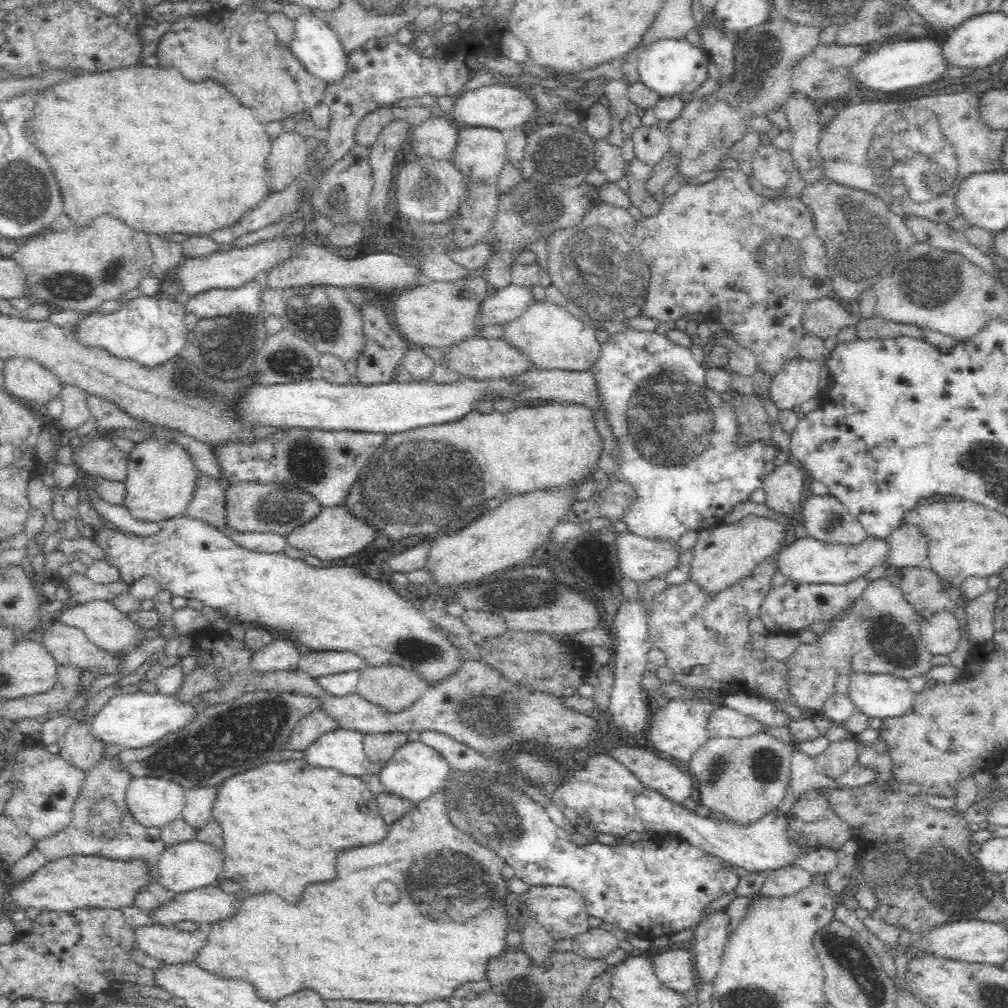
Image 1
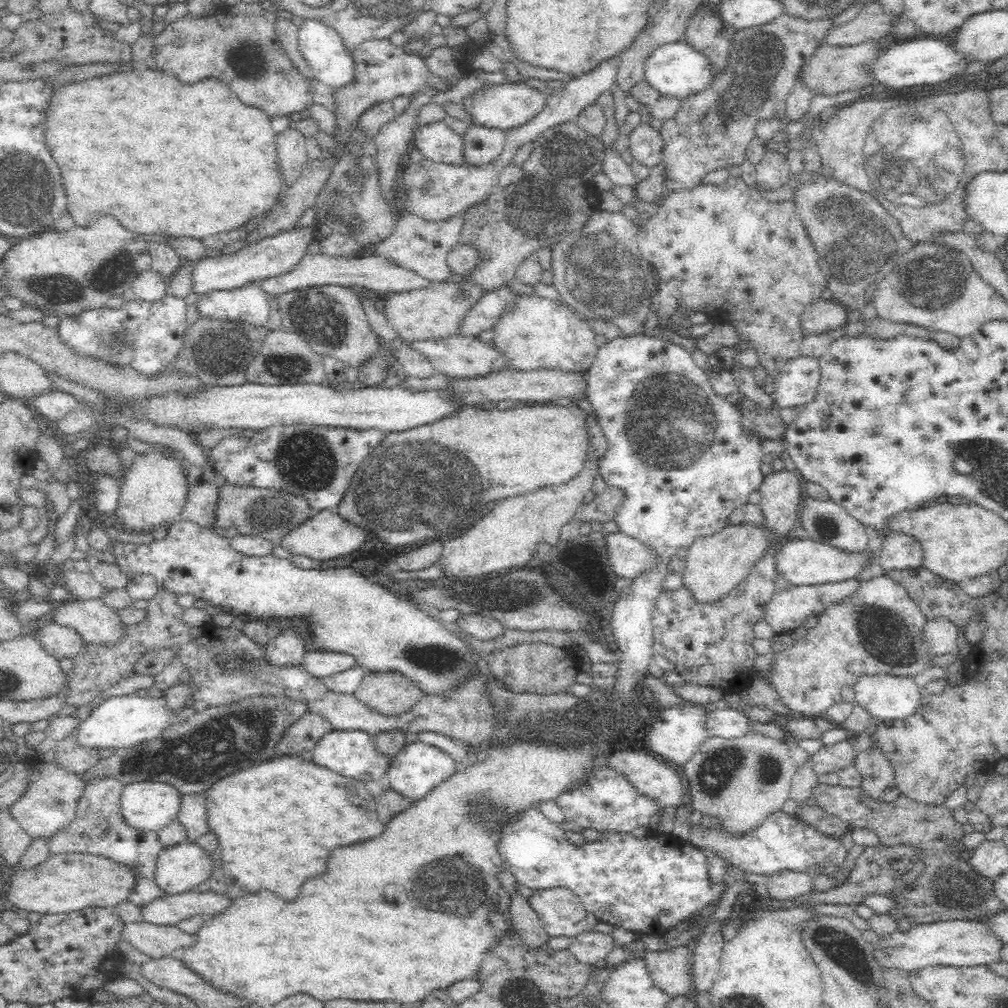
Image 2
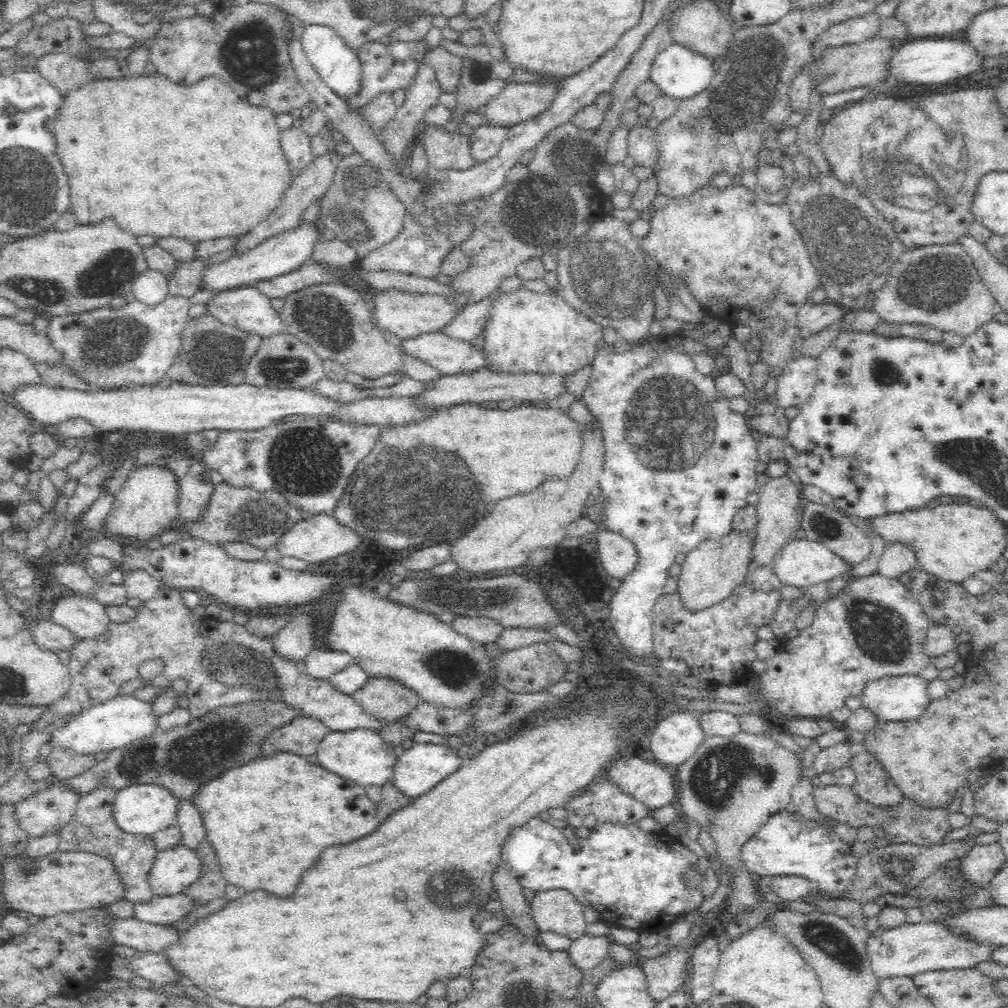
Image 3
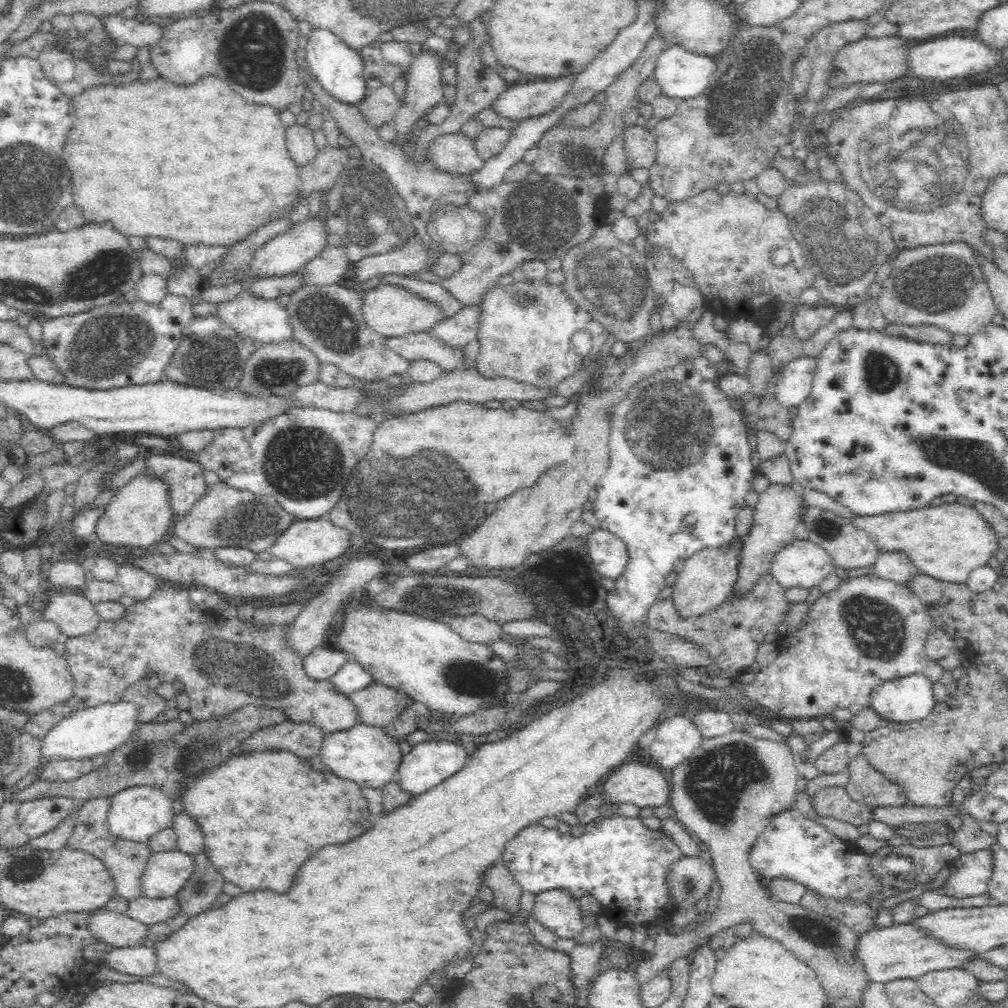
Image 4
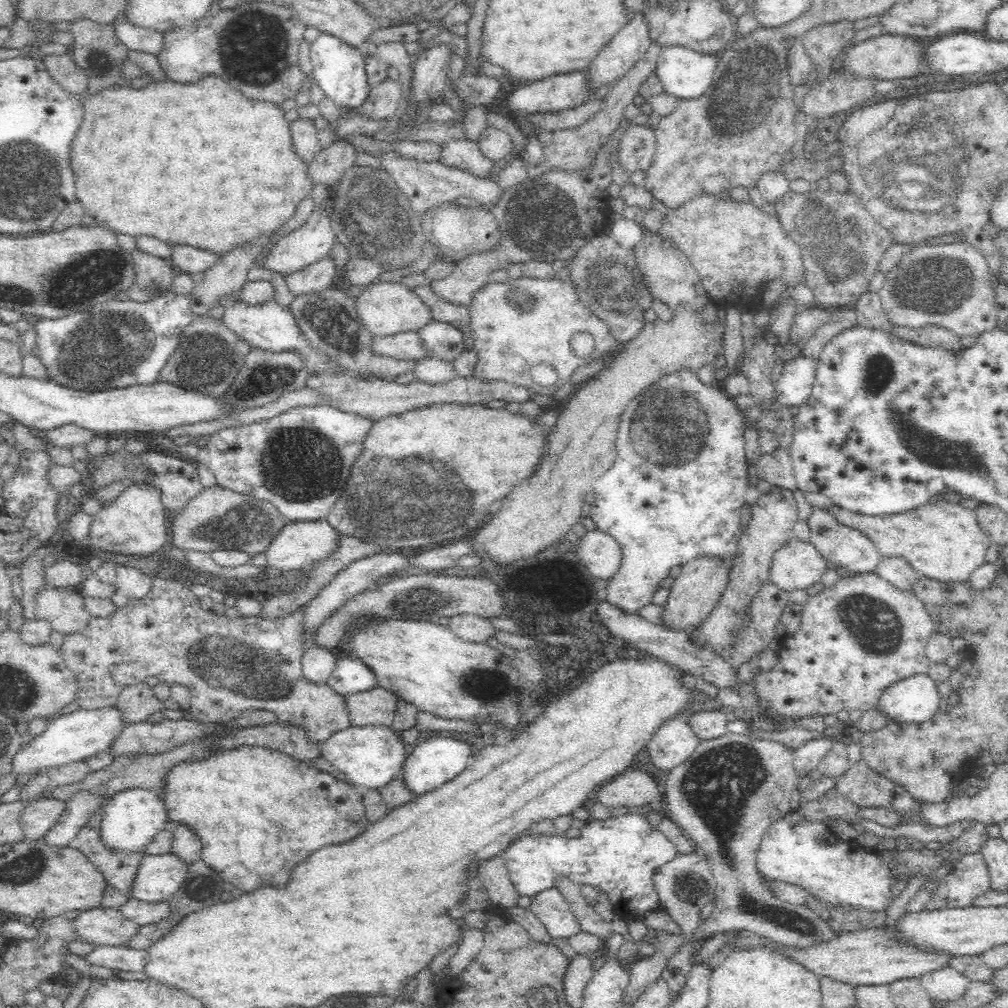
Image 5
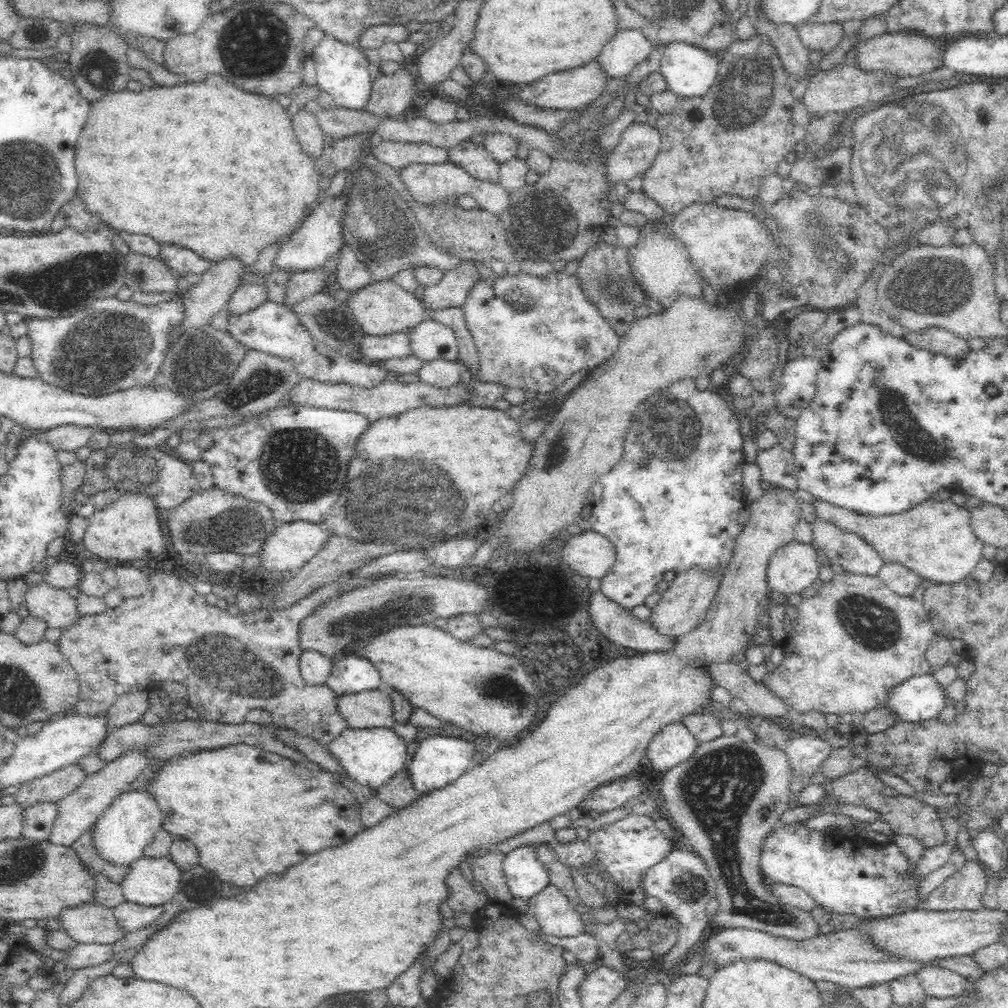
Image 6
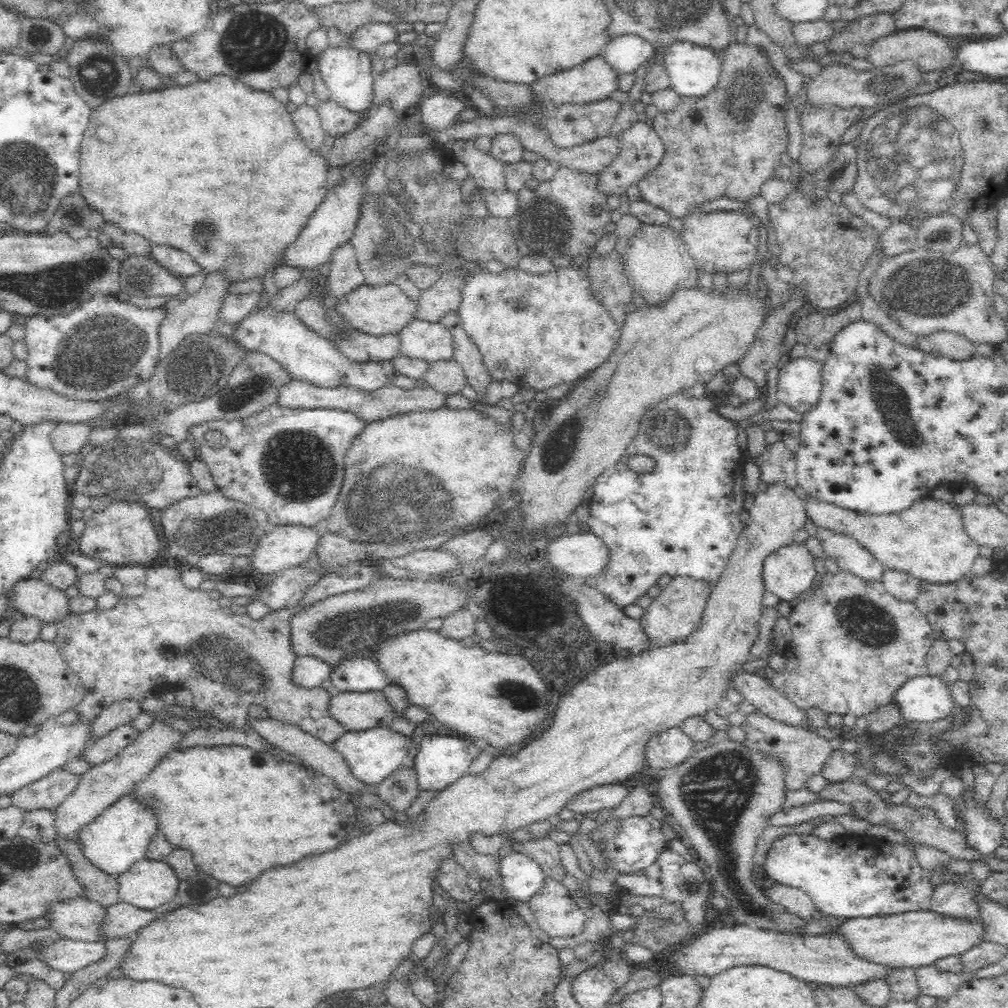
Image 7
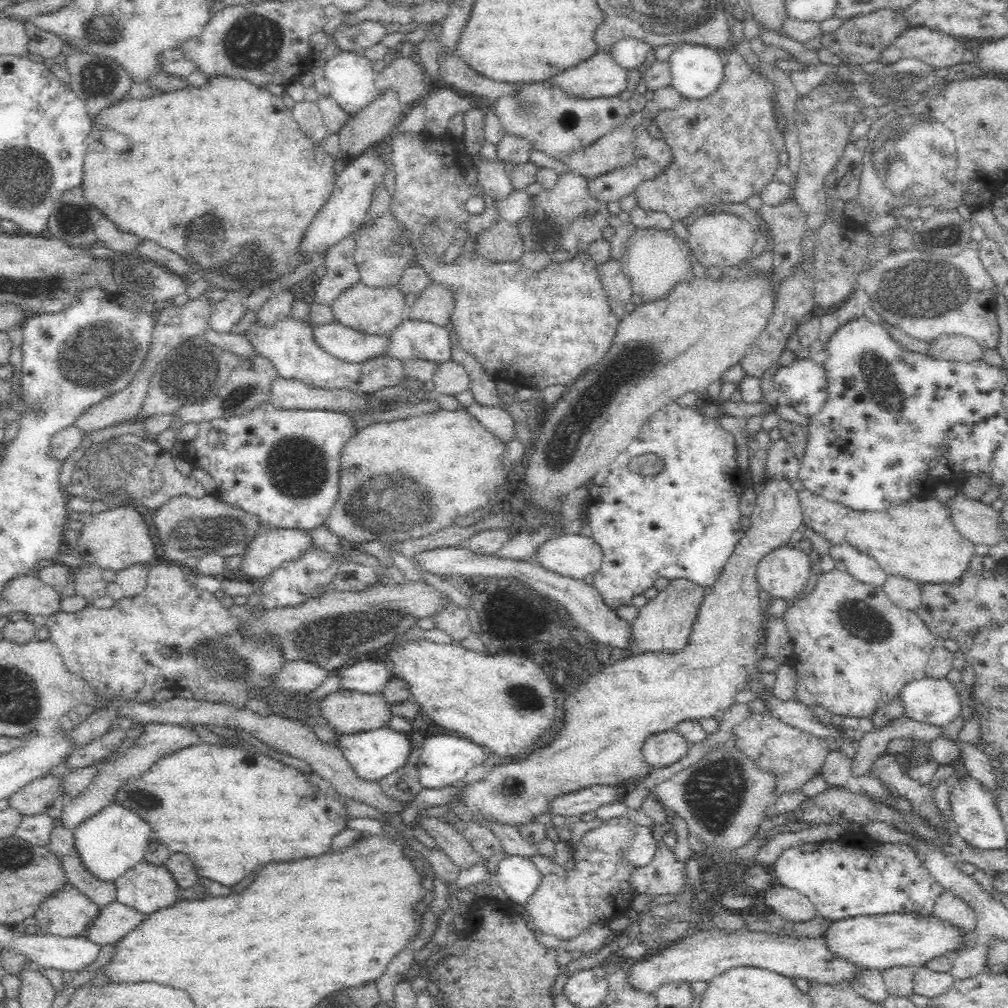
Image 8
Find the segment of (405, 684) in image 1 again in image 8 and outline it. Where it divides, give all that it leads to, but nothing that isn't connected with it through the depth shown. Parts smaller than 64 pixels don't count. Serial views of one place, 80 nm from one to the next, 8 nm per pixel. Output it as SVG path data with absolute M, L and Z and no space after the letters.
M337 688L332 694L321 699L322 717L330 722L339 734L350 734L366 729L380 729L389 727L393 713L383 693L364 694Z

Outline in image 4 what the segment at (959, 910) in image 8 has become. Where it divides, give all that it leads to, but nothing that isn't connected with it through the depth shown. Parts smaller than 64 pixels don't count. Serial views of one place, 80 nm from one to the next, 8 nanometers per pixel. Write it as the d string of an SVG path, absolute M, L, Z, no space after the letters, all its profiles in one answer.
M992 847L962 854L950 863L951 874L943 893L946 896L963 897L985 894L994 868L995 854Z

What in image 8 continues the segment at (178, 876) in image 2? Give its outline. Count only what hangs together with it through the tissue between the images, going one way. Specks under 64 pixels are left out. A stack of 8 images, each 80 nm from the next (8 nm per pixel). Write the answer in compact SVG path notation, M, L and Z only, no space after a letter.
M140 862L116 880L117 901L142 913L174 905L178 883L165 864Z

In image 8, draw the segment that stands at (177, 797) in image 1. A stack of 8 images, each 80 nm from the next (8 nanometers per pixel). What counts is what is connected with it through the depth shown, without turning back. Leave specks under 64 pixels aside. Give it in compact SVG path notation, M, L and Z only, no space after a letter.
M116 801L74 828L73 835L83 864L96 877L108 881L115 881L129 868L145 861L149 842L154 837L149 821L134 809Z

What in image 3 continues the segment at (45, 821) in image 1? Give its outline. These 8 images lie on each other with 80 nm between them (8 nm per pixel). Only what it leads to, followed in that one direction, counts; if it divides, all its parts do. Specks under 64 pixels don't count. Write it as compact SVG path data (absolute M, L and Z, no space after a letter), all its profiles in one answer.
M51 775L48 779L51 779L51 781L47 785L13 804L18 824L31 837L57 834L72 822L74 814L77 812L78 801L81 797L80 793L70 783L64 781L66 778Z

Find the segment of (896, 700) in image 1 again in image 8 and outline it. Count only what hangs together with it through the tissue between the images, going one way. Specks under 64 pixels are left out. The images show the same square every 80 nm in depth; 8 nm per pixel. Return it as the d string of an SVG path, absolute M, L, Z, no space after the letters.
M926 675L908 681L898 697L902 701L904 717L936 727L949 727L962 710L956 685L947 677Z

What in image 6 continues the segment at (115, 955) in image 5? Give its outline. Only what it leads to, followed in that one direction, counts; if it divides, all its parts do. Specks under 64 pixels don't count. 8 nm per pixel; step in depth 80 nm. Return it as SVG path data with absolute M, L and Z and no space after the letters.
M77 943L73 948L63 951L65 957L63 963L66 968L84 968L96 966L96 964L106 964L114 958L112 945L101 945L96 943Z

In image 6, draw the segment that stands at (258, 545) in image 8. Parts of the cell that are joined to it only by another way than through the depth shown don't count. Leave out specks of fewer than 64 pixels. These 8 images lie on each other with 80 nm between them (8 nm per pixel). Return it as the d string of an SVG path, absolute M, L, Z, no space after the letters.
M306 521L284 523L278 526L278 528L272 532L272 536L269 536L268 540L266 540L266 544L264 544L262 552L259 554L260 557L262 557L261 566L268 571L277 572L282 577L300 570L309 560L312 560L322 548L326 547L332 534L333 532L330 530L324 530L320 523Z

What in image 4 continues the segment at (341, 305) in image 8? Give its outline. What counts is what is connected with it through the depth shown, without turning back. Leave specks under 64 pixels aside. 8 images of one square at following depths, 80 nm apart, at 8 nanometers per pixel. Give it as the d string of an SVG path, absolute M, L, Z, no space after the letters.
M376 284L374 289L363 293L362 301L364 301L366 323L374 331L385 337L400 337L408 334L418 334L418 332L426 332L432 330L434 326L442 324L447 319L442 303L426 300L391 284Z

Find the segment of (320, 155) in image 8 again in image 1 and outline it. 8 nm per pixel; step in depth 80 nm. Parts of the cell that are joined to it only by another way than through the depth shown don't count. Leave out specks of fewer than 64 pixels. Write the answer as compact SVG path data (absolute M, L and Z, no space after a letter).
M136 63L129 67L113 68L101 73L80 73L71 77L62 77L48 88L41 88L32 98L34 106L30 116L26 118L26 135L28 142L42 154L56 176L60 188L63 210L66 216L78 226L93 224L92 220L100 214L112 214L130 224L132 228L144 230L150 236L168 236L172 233L200 234L200 232L214 232L224 226L232 226L243 214L244 210L252 208L268 193L272 193L266 182L266 156L270 152L270 142L264 134L264 128L256 122L256 114L250 108L242 106L226 88L218 86L214 80L206 82L190 82L182 75L178 68L152 67Z

